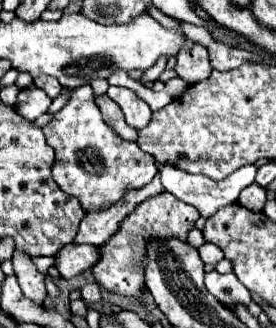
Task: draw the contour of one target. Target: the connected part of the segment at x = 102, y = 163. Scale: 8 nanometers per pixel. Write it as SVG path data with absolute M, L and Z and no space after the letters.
M90 85L72 91L70 101L54 113L54 119L44 127L44 135L48 145L56 151L56 161L52 167L54 181L64 193L78 197L84 211L100 211L110 207L128 189L144 187L158 173L152 155L144 155L138 143L120 139L102 121Z

